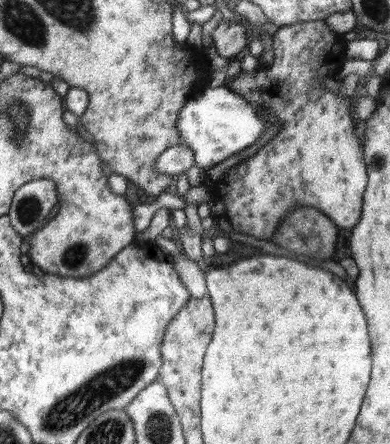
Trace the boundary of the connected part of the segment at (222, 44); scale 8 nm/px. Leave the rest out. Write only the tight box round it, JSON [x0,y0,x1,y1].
[212,19,247,58]

